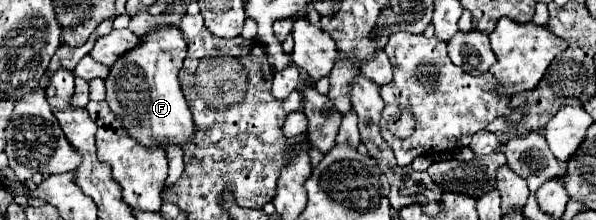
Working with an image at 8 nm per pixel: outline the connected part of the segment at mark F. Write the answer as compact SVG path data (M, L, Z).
M177 27L149 31L141 45L119 57L105 79L111 111L123 121L123 127L143 145L175 143L183 147L195 133L195 123L179 85L179 71L187 53L187 43Z

